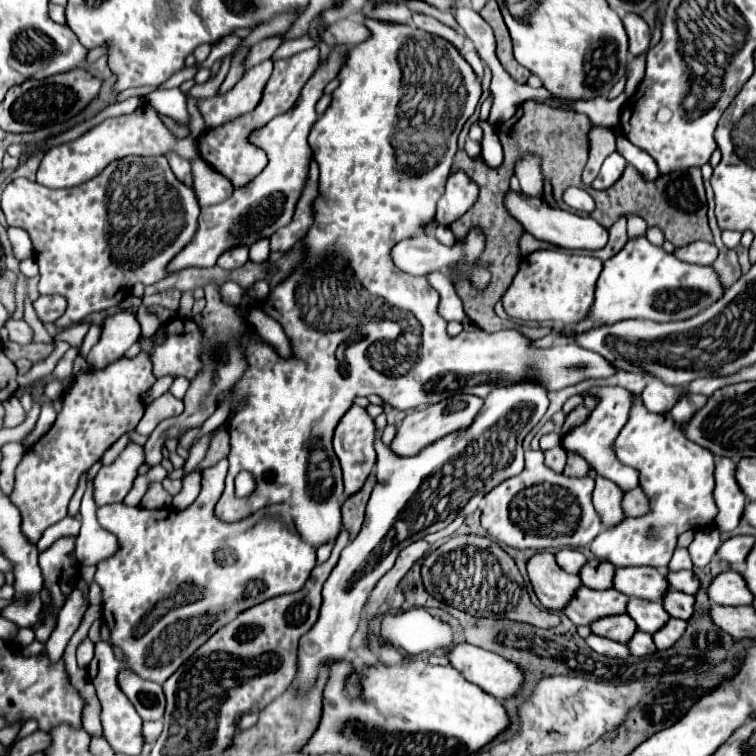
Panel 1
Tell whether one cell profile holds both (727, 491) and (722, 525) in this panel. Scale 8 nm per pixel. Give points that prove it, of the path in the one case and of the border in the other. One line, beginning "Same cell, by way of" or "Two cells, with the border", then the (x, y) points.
Same cell, by way of (726, 508)

